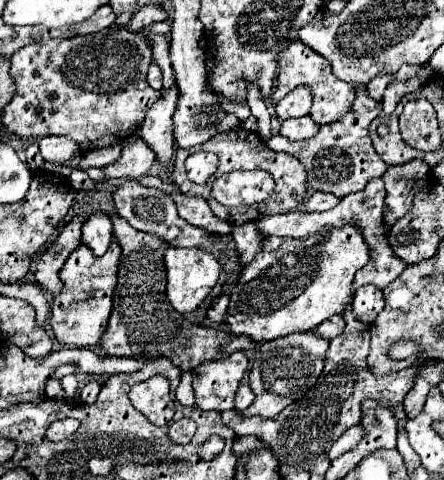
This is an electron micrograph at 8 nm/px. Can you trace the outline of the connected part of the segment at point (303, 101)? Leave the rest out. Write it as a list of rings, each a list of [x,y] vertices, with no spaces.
[[[291,92],[287,94],[277,106],[277,120],[285,122],[289,118],[301,118],[307,116],[311,108],[311,92]]]

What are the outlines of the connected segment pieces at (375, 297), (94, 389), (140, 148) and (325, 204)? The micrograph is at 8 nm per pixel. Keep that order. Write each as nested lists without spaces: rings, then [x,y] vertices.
[[[363,286],[355,292],[353,298],[353,310],[355,310],[355,318],[371,324],[377,314],[383,310],[383,294],[377,286]]]
[[[93,380],[93,382],[85,384],[85,388],[81,390],[81,400],[83,400],[85,404],[93,404],[93,402],[97,400],[99,390],[101,390],[101,384],[99,384],[97,380]]]
[[[145,140],[123,142],[121,150],[121,158],[115,164],[103,168],[107,178],[141,178],[155,160],[155,152],[147,146]]]
[[[313,192],[303,204],[301,204],[301,210],[307,210],[307,212],[323,212],[323,210],[331,210],[335,204],[339,202],[337,196],[333,194],[327,194],[327,192]]]

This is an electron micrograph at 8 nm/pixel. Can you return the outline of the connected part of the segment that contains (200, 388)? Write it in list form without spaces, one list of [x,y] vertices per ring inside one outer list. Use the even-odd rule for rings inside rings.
[[[239,350],[221,360],[207,360],[193,368],[193,388],[199,408],[203,410],[233,410],[233,396],[241,378],[247,374],[249,360]]]

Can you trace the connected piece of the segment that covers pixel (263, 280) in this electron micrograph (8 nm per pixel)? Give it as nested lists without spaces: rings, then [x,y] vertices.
[[[351,224],[343,228],[323,228],[307,238],[267,236],[267,242],[263,242],[263,254],[259,254],[243,274],[239,274],[239,282],[231,288],[231,302],[225,318],[231,334],[245,334],[255,342],[267,342],[293,332],[309,332],[323,320],[341,314],[351,298],[355,272],[367,264],[369,254],[371,250],[363,238],[363,230]]]

